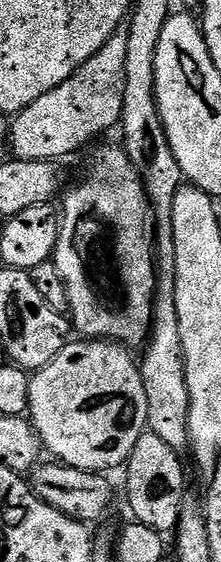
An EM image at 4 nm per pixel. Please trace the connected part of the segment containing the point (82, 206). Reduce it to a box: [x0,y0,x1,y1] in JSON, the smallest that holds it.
[54,142,158,349]

